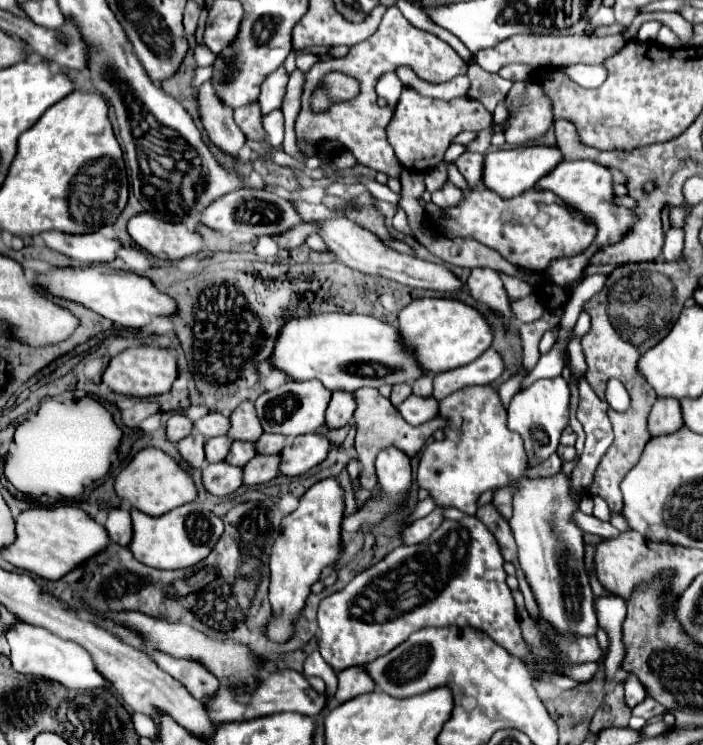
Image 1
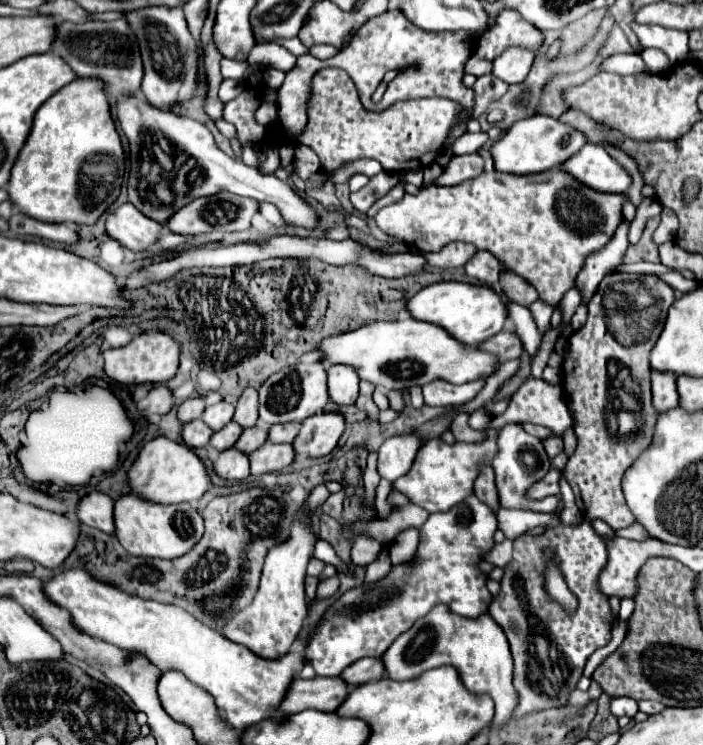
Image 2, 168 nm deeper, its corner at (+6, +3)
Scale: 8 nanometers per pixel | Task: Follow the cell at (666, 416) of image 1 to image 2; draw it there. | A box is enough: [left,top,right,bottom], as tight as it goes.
[652,370,678,412]

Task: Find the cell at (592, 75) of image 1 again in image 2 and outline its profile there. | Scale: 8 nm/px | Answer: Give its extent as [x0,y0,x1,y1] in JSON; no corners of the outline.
[602,54,656,74]

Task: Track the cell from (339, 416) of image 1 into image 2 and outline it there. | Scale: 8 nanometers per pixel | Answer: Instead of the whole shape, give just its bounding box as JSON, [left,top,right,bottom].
[326,364,360,406]

